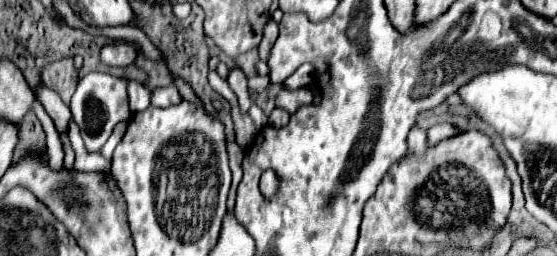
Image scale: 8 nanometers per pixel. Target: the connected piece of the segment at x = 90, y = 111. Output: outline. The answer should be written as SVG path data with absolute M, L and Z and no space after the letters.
M89 73L83 79L79 79L75 95L71 99L71 113L75 123L81 129L81 137L85 143L85 149L89 153L97 153L105 141L109 139L113 127L121 121L131 119L131 111L127 105L127 81L111 77L107 73Z

